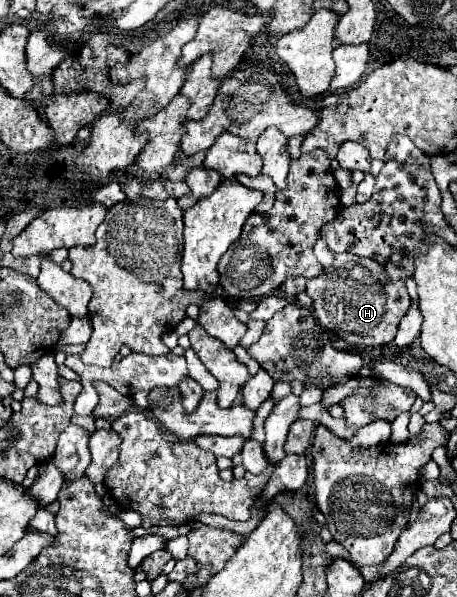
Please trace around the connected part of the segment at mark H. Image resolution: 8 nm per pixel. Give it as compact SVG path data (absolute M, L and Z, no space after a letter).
M351 252L333 254L333 264L319 276L307 280L305 292L313 300L313 312L323 328L335 332L351 346L383 346L389 344L401 318L411 306L403 280L389 280L385 268L371 260Z

